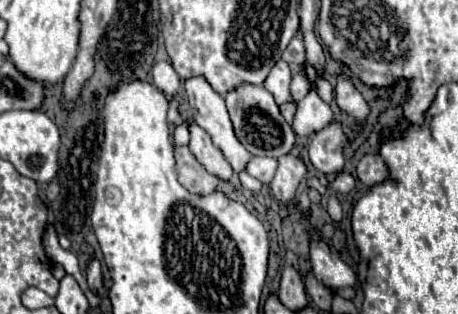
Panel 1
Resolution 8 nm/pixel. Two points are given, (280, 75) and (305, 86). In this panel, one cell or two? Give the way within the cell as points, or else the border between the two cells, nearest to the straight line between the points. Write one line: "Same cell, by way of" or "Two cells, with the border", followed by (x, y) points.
Two cells, with the border (294, 73), (290, 84), (290, 90), (295, 101)

